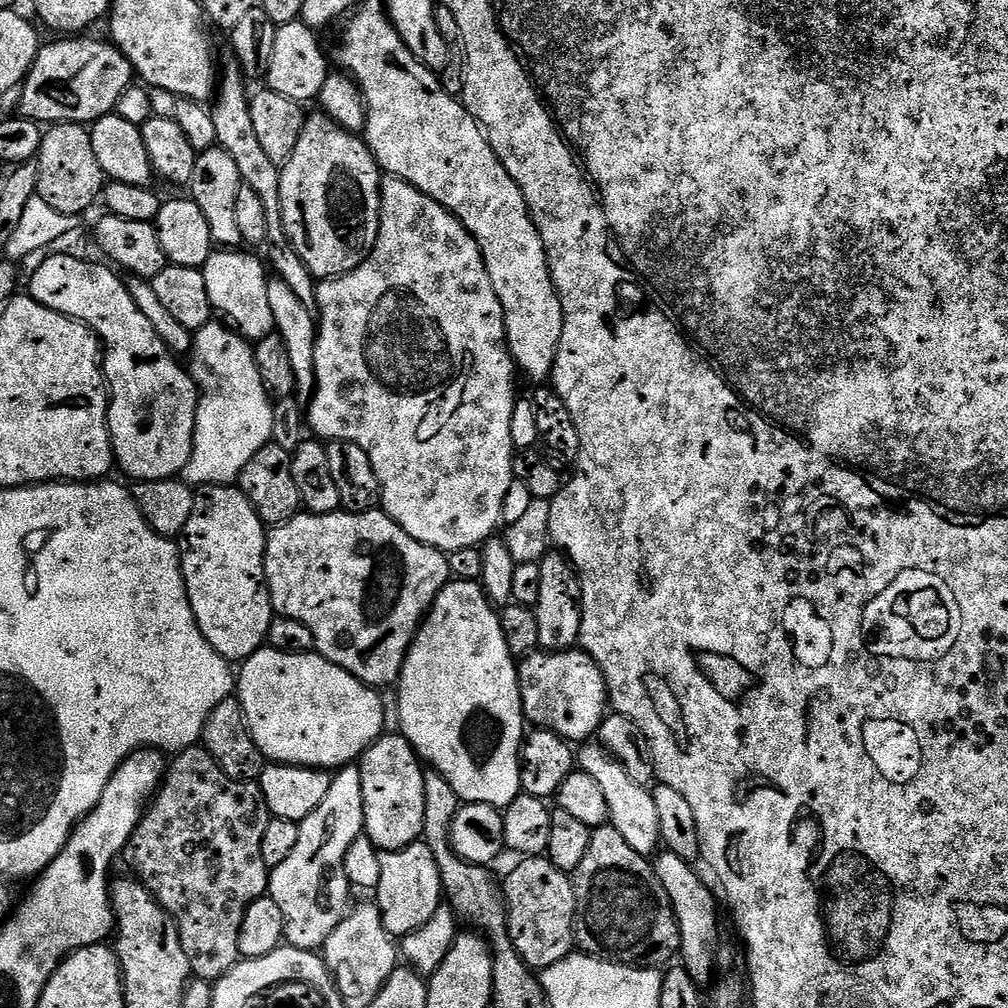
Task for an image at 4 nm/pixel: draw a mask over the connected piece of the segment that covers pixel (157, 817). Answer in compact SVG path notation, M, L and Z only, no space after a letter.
M203 746L187 748L185 752L177 752L171 757L167 765L164 779L151 801L150 807L145 811L144 817L140 820L140 825L134 830L134 834L128 839L126 857L128 864L133 868L135 879L143 884L144 889L157 900L163 908L176 920L176 925L180 931L180 941L182 950L186 950L186 958L192 967L192 976L195 979L209 980L215 982L225 976L235 966L241 963L240 954L240 931L242 930L242 918L246 910L268 890L268 877L270 869L266 862L262 862L262 834L266 834L266 826L270 819L270 813L266 806L266 798L262 794L259 783L246 780L235 780L227 776L218 766L218 762Z

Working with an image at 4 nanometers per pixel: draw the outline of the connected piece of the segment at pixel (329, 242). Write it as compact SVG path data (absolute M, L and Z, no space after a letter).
M323 114L309 115L304 121L304 129L298 138L298 146L294 146L294 154L284 163L280 170L280 201L282 202L282 222L284 223L284 236L288 248L298 254L305 268L308 269L308 275L321 280L335 280L337 276L345 276L346 273L352 272L363 262L372 252L378 238L380 229L380 182L382 179L382 169L377 164L376 159L372 157L372 152L368 149L367 143L359 135L348 132L340 128L332 121L329 116Z

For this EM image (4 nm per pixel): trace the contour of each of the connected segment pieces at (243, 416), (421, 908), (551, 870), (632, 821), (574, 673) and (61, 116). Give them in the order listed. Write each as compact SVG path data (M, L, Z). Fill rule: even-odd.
M209 322L205 328L197 330L190 353L190 371L201 397L200 404L196 407L196 429L190 462L186 462L182 479L185 484L193 486L228 486L239 481L246 462L250 462L258 450L273 443L272 431L278 421L278 414L272 409L274 401L268 395L262 374L256 365L253 345L231 327L223 328L216 323Z
M417 842L397 852L380 852L382 874L374 890L374 903L380 908L382 922L393 938L403 938L426 926L442 903L440 871L428 845Z
M524 858L519 862L521 864L502 880L508 906L508 937L529 968L543 970L564 960L573 951L576 891L572 889L571 879L547 858Z
M588 742L581 748L584 749L579 749L578 752L579 771L590 774L590 778L598 782L602 795L606 797L608 818L612 827L618 830L618 834L622 834L622 838L626 838L626 843L633 850L638 850L638 854L655 857L662 841L658 824L658 806L654 806L651 791L645 785L634 782L634 778L626 774L624 767L609 754L608 749L599 743Z
M537 650L519 661L524 719L533 729L553 732L569 742L588 742L599 733L610 708L608 683L594 658L583 650Z
M56 38L53 44L45 43L41 47L18 92L19 115L44 126L88 126L115 113L118 98L122 98L127 88L133 87L132 63L107 39L84 39L88 38Z

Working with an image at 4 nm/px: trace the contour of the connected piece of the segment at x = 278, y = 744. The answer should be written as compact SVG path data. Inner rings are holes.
M265 646L238 668L238 699L244 708L248 729L265 761L278 764L339 770L359 761L365 750L385 731L384 704L380 696L381 693L371 684L362 683L354 674L342 670L342 666L315 651L280 652L277 648Z

